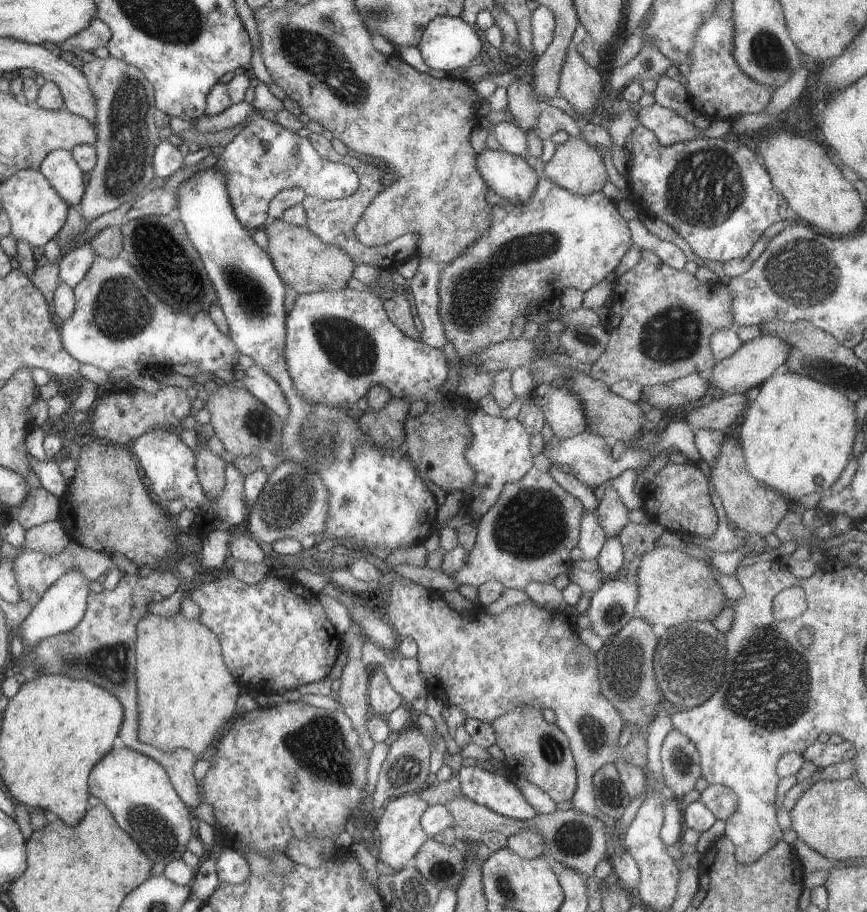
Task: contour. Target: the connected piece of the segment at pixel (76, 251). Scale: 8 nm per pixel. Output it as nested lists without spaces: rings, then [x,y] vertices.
[[[88,242],[66,252],[57,262],[61,282],[72,288],[76,286],[87,275],[95,256],[95,249]]]

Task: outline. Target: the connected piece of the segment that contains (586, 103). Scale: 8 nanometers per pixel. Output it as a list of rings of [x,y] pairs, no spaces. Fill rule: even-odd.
[[[575,46],[567,48],[559,74],[559,94],[574,106],[582,118],[589,118],[598,109],[596,100],[602,92],[602,78],[598,70],[578,54]],[[585,115],[588,115],[586,117]]]

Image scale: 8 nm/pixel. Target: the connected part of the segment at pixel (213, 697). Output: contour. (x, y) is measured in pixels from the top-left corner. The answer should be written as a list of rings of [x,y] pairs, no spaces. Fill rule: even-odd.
[[[178,611],[165,617],[148,613],[138,624],[138,697],[139,739],[164,752],[188,749],[204,755],[208,746],[227,730],[236,712],[236,701],[241,695],[239,681],[223,659],[222,641],[211,628],[200,620],[192,620]]]

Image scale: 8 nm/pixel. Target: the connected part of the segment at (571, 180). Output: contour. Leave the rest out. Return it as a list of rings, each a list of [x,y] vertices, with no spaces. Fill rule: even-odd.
[[[570,137],[564,144],[557,145],[555,154],[545,164],[542,178],[550,179],[568,192],[582,196],[601,191],[609,181],[601,153],[580,137]]]

